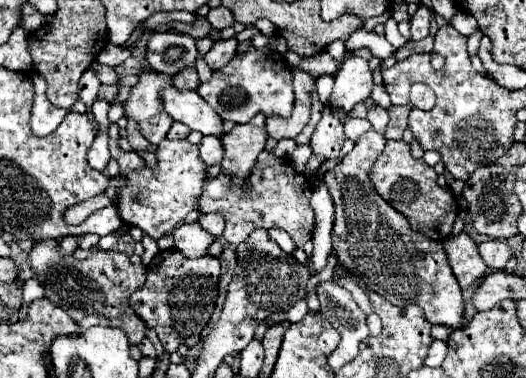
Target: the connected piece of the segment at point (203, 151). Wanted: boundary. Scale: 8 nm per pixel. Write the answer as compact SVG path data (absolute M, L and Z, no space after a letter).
M202 137L202 141L198 143L198 151L206 165L218 165L222 161L222 153L224 153L218 137Z

